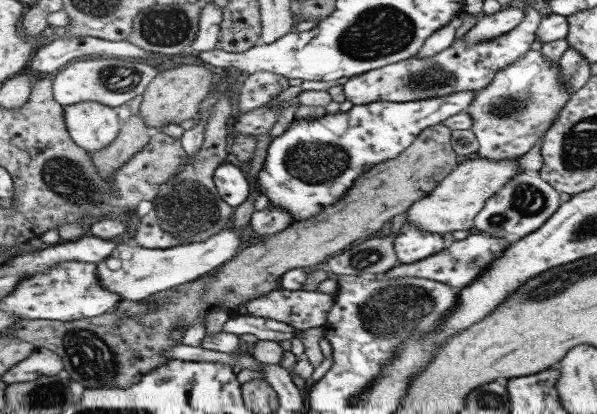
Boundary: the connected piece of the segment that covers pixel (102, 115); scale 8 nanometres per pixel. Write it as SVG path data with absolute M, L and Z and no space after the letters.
M81 102L64 106L64 110L69 133L91 155L107 149L120 135L123 121L117 108L101 102Z

